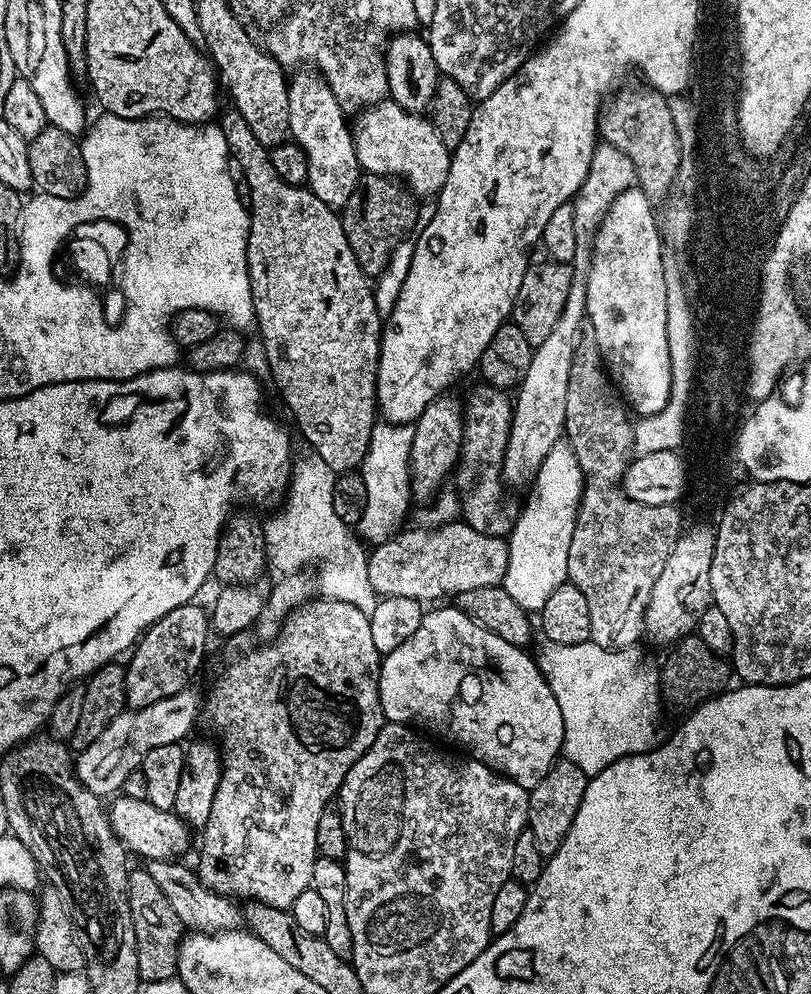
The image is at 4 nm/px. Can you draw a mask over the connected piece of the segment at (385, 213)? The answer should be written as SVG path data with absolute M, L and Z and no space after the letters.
M361 175L352 197L342 209L342 219L350 250L354 250L354 258L358 258L370 278L383 273L397 244L413 231L417 209L417 201L406 183L391 176Z

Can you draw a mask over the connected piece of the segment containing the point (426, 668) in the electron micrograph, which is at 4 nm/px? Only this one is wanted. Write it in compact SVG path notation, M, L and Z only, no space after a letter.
M444 606L433 607L436 608L433 612L431 610L425 611L418 630L414 630L414 634L410 634L410 638L406 638L406 642L402 642L402 646L398 646L398 650L387 653L383 657L380 666L380 705L384 711L385 721L393 724L415 726L425 733L433 732L433 734L428 734L433 737L441 736L445 740L445 742L443 741L445 745L457 744L460 747L457 749L463 750L471 759L482 761L492 771L508 777L518 786L529 790L534 786L538 786L538 782L542 782L542 778L546 778L546 774L552 769L552 765L556 763L564 747L562 710L558 710L558 698L554 698L554 694L548 685L548 679L540 673L540 667L538 667L531 655L527 656L529 653L525 649L506 642L506 638L498 638L498 634L494 634L490 630L483 628L478 622L474 622L461 608L455 606L449 606L449 608L440 607Z

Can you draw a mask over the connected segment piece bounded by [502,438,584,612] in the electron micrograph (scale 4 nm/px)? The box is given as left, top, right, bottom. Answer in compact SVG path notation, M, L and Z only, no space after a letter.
M561 438L546 454L546 458L540 467L530 491L527 493L528 502L521 510L520 516L515 517L512 531L508 533L508 549L510 550L510 562L506 564L506 574L504 575L503 587L518 606L529 612L539 612L542 606L550 599L550 594L558 590L568 580L568 559L570 558L570 538L574 538L574 526L576 525L576 515L580 509L580 495L584 492L584 475L578 466L576 451L567 439Z

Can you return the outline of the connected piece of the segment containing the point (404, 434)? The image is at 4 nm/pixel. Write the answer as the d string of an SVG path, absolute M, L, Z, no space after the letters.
M379 421L371 430L370 446L358 472L366 485L366 507L354 530L338 514L334 514L334 482L337 473L322 462L322 456L309 444L301 443L292 462L292 479L283 497L284 509L277 516L263 521L268 564L285 574L307 569L307 564L317 564L320 573L315 573L315 583L323 599L350 602L358 610L372 613L377 602L374 586L370 586L368 552L356 544L359 536L370 546L388 541L401 527L411 495L411 472L409 470L410 446L413 445L414 426L389 424Z

